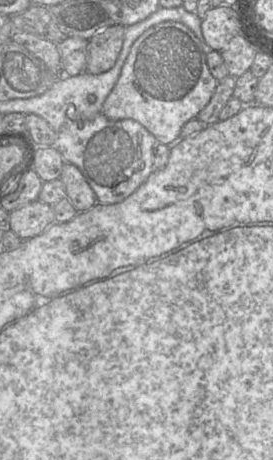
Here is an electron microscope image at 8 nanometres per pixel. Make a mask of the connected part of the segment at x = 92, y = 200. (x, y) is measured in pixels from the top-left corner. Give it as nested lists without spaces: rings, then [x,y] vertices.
[[[64,161],[59,179],[64,183],[66,197],[77,212],[88,210],[97,203],[94,191],[75,165]]]

